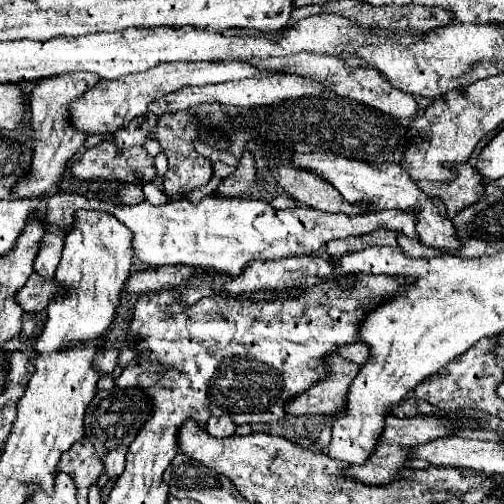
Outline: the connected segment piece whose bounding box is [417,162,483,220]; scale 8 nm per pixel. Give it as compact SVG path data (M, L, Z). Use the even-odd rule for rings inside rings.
M467 162L453 164L453 170L457 172L457 176L451 182L427 182L427 180L419 180L417 182L417 186L425 194L429 192L429 188L433 188L433 196L443 200L449 220L459 210L471 206L483 194L481 176L479 176L479 172L471 164L467 164Z

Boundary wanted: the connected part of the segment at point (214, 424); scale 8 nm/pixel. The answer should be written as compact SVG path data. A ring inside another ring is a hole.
M219 416L219 418L211 418L205 430L215 438L227 438L235 434L235 424L229 416Z

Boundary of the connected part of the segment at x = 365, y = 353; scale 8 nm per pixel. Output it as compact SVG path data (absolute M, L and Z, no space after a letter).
M355 342L349 346L341 346L339 354L355 364L365 364L365 360L369 358L369 348L365 348L365 344L361 344L361 342Z

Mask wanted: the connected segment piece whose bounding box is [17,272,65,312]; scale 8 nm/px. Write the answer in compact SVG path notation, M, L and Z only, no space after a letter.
M33 272L25 282L25 286L17 292L17 302L25 312L45 312L45 308L49 306L49 300L53 300L57 292L65 292L65 288L61 288L55 282L55 278L41 280L41 276Z

